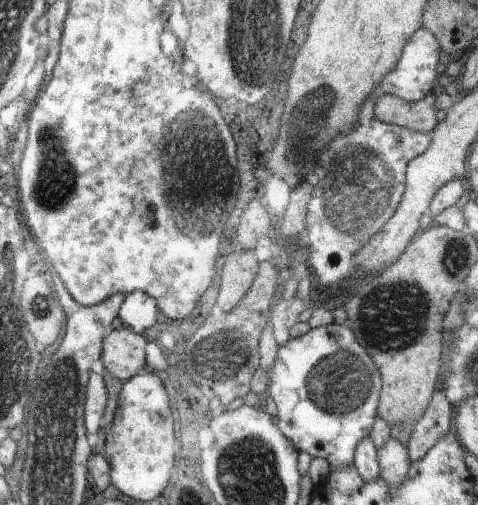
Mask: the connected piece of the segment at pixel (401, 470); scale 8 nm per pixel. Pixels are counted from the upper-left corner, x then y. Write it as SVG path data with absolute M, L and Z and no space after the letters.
M389 438L383 447L377 450L380 465L380 476L387 482L390 488L402 486L410 466L408 448L399 440Z

